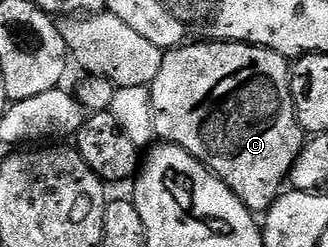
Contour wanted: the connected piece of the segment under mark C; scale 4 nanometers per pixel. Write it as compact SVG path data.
M190 41L185 45L167 50L162 57L160 73L156 73L153 83L148 88L148 106L154 112L154 134L161 142L174 143L180 149L192 153L206 168L216 177L220 177L244 201L249 211L265 213L269 207L278 200L284 188L287 186L290 171L298 159L304 146L304 132L298 123L292 101L292 89L290 88L291 60L285 55L276 53L267 47L256 47L253 43L227 43L225 41Z

